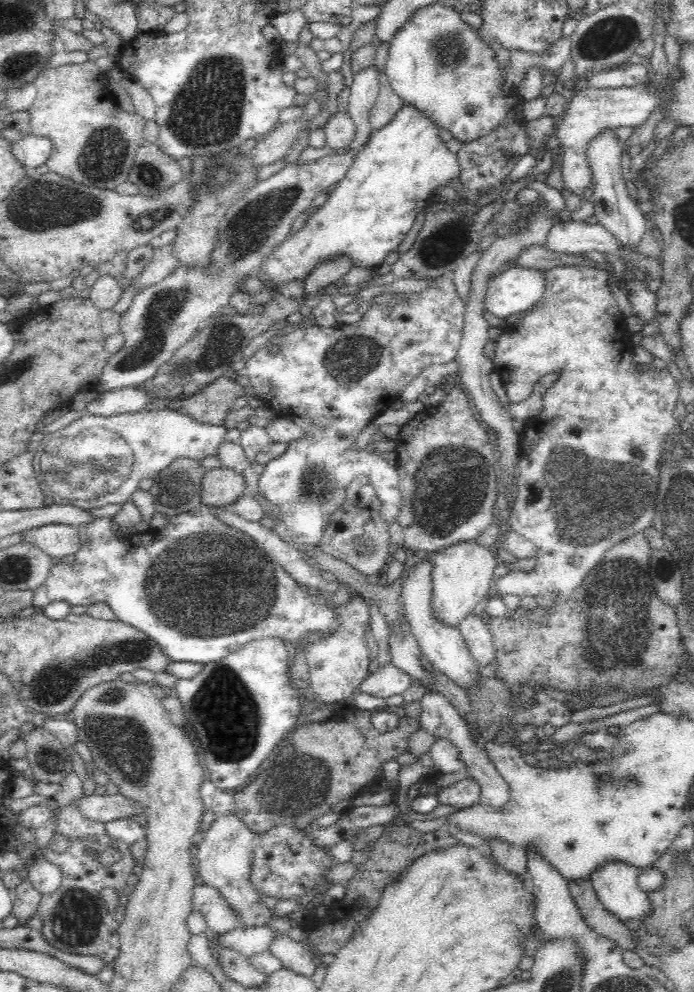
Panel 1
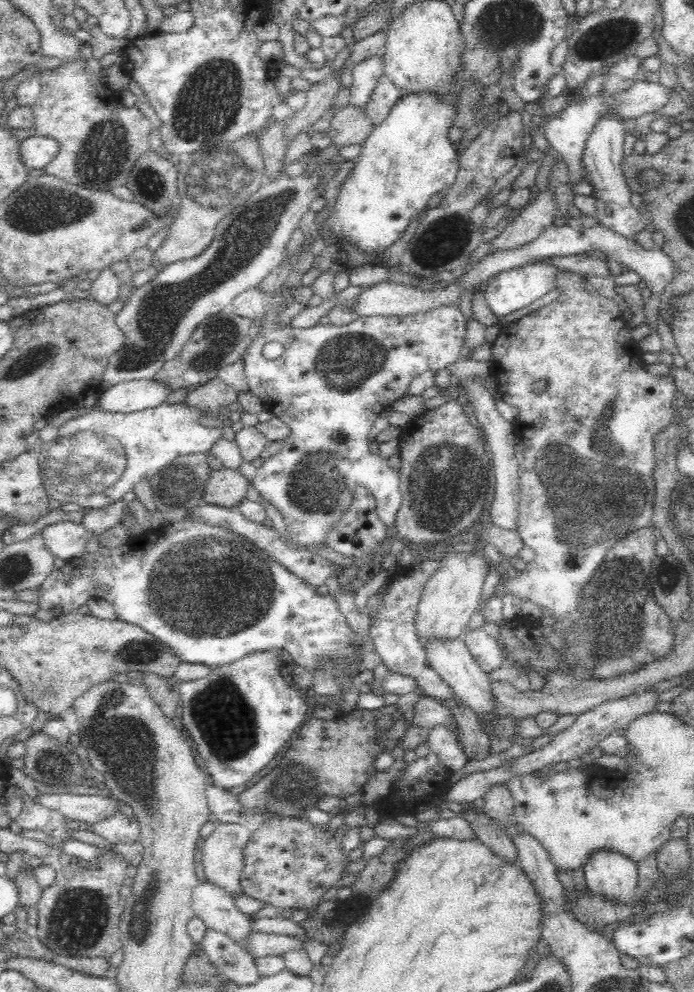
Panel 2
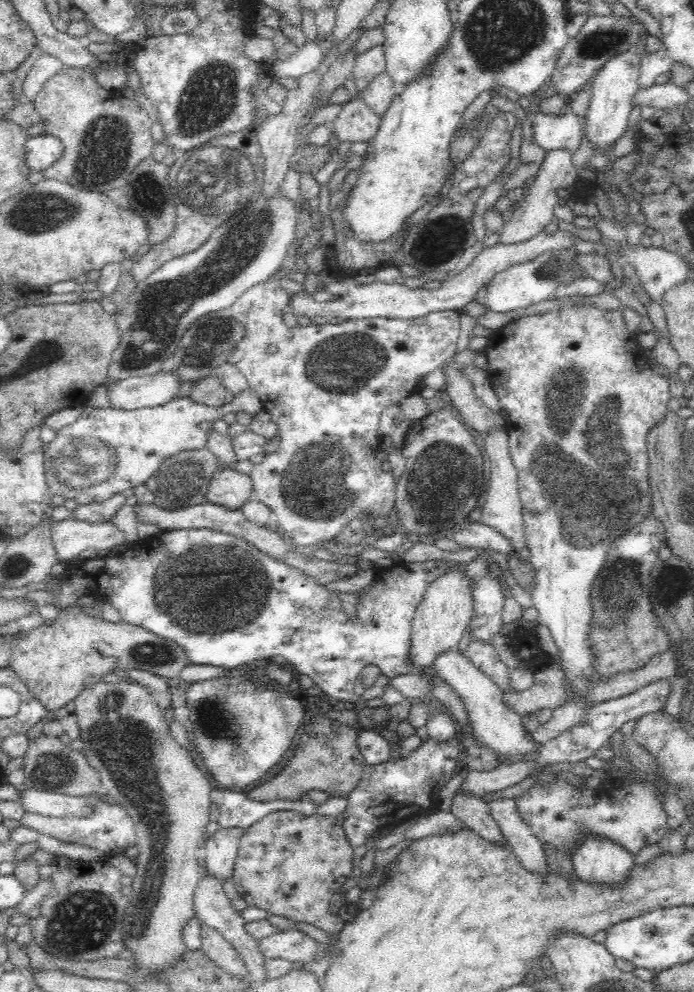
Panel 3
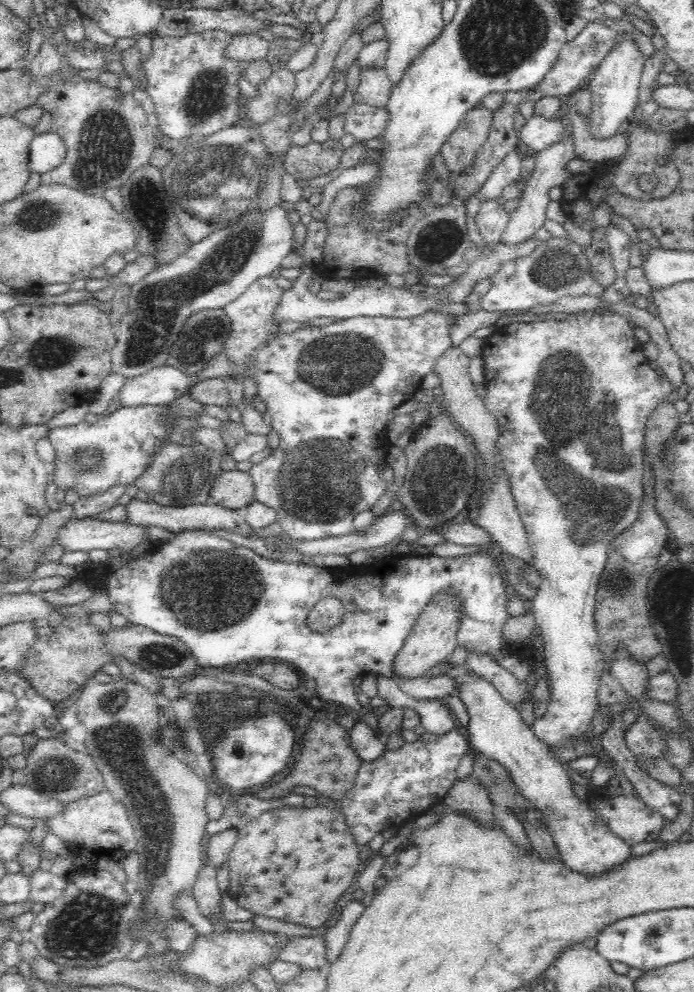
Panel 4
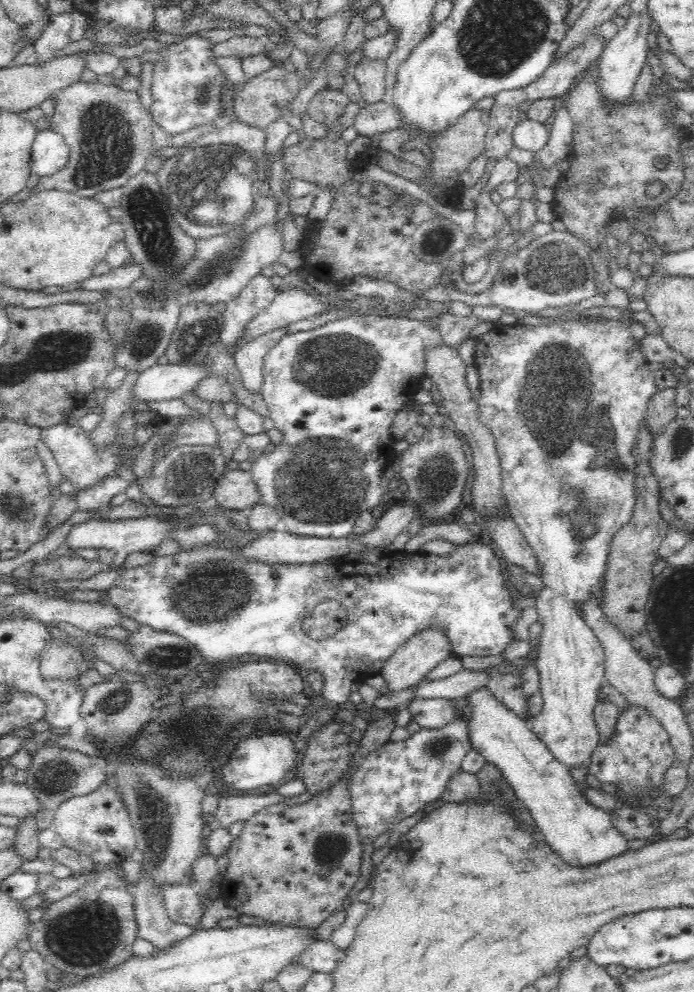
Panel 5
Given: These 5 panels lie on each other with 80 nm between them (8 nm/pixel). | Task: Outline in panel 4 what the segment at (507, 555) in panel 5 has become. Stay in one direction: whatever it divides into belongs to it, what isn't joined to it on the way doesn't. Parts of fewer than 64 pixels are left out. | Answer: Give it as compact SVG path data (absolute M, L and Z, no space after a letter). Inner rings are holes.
M498 467L495 472L491 491L485 496L485 501L480 507L476 524L479 524L492 535L492 540L496 544L497 554L506 553L522 559L528 565L533 564L532 551L526 536L526 531L524 530L522 521L520 521L520 515L518 515L518 509L516 509L516 501L510 495L508 482L506 482L506 477L504 477L504 471L502 471L501 467Z

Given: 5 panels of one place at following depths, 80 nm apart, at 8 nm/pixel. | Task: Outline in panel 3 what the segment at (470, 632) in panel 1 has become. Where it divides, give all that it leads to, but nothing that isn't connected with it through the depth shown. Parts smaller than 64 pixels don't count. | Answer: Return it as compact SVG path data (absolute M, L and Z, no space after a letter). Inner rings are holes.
M471 642L465 655L478 670L497 685L502 694L504 691L516 691L510 682L512 670L500 661L494 646L482 642Z

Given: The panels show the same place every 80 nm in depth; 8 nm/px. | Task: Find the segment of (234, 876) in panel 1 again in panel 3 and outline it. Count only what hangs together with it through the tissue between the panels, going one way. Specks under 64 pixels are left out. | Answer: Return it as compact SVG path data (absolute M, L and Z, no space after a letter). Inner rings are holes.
M219 828L205 837L201 854L207 873L217 876L222 882L230 880L242 834L243 828Z

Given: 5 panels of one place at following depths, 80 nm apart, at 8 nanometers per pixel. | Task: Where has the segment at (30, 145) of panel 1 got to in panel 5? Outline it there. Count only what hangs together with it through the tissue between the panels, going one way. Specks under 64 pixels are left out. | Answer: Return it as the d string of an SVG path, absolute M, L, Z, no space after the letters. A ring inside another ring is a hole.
M40 130L34 140L31 152L31 173L40 178L54 176L66 168L70 160L70 148L60 134Z

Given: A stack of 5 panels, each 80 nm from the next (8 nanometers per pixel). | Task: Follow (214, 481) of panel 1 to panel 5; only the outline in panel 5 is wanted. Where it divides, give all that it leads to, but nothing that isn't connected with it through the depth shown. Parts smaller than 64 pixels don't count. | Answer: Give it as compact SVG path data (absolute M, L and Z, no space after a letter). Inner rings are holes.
M224 471L213 492L217 504L222 508L242 511L261 502L261 494L254 482L251 471Z

